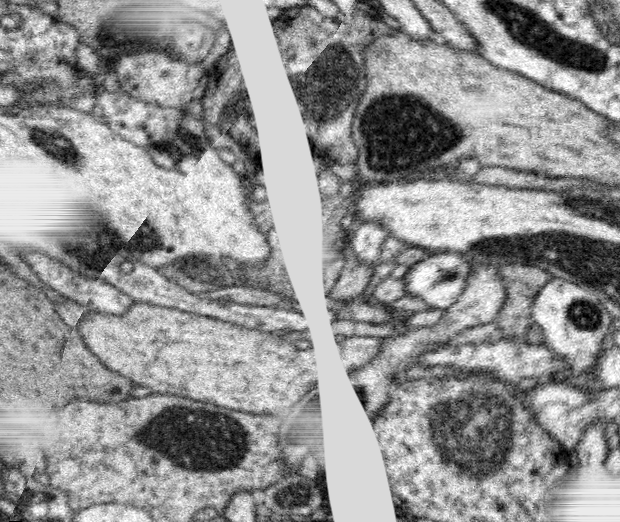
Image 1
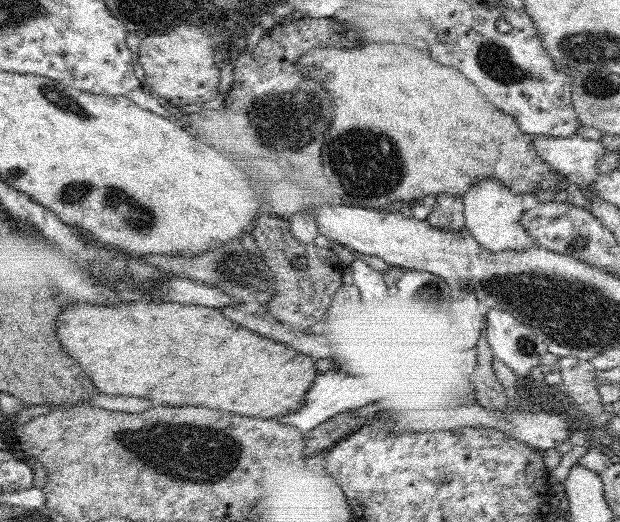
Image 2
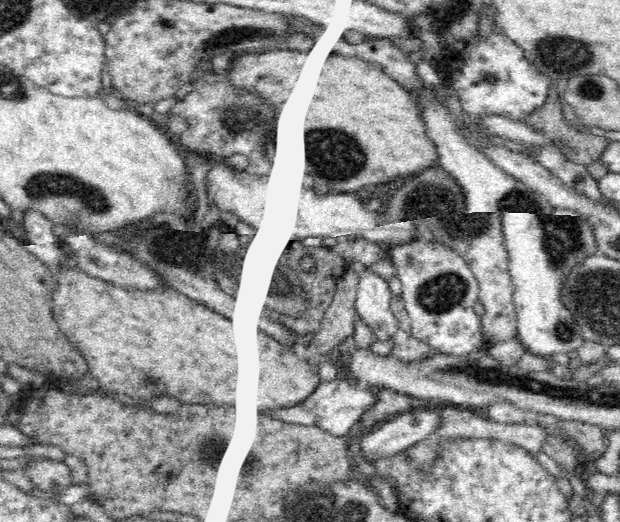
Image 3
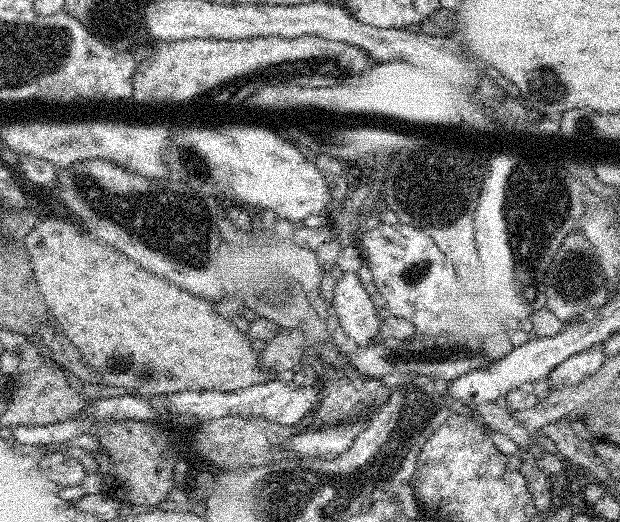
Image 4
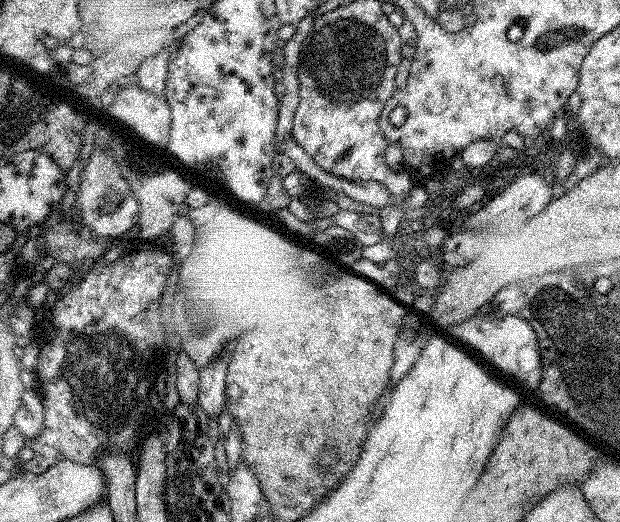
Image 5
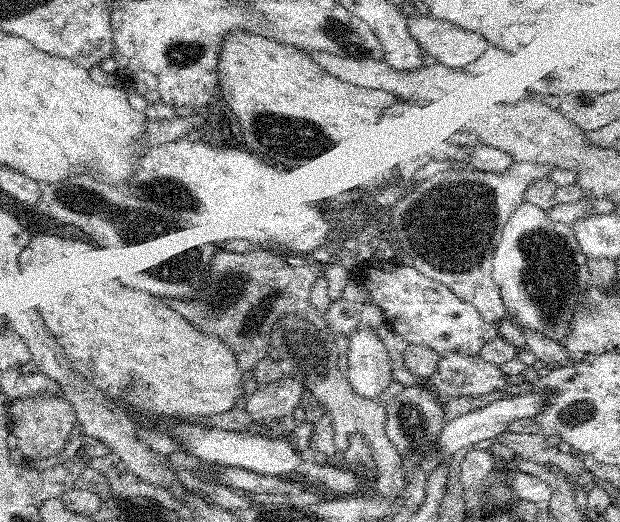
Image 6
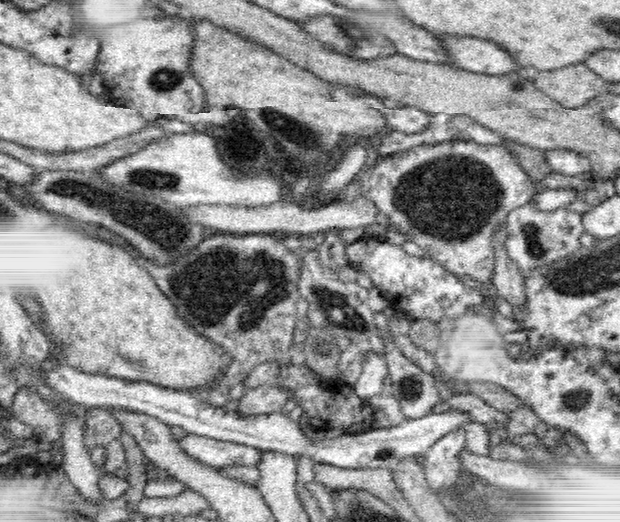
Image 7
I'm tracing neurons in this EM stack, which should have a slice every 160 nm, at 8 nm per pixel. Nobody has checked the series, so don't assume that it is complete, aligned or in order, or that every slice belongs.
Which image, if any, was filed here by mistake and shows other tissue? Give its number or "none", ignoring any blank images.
5

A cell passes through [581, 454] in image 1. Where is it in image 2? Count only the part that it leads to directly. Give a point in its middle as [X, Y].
[589, 513]

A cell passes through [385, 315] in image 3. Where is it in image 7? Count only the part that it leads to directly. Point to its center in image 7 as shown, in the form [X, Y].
[374, 368]

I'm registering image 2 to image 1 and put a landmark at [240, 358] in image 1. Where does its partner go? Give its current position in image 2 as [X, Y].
[268, 369]

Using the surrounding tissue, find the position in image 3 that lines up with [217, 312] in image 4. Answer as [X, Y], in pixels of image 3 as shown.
[222, 318]

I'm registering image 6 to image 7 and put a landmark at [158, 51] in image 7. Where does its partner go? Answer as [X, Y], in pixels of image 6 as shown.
[164, 34]

